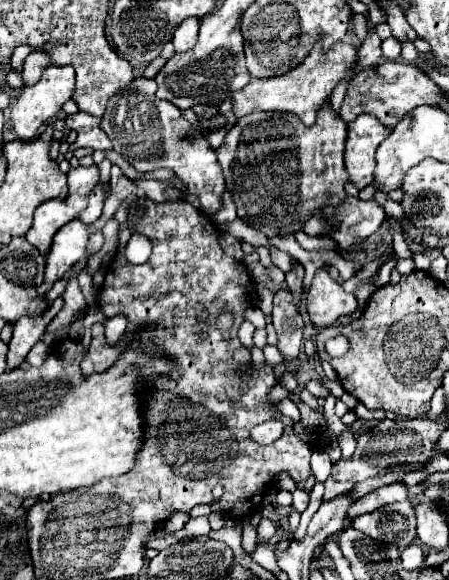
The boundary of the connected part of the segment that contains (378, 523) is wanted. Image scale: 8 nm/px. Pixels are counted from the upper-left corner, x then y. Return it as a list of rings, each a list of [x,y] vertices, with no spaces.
[[[411,501],[385,505],[353,519],[353,527],[377,541],[397,543],[399,551],[415,541],[415,507]]]

